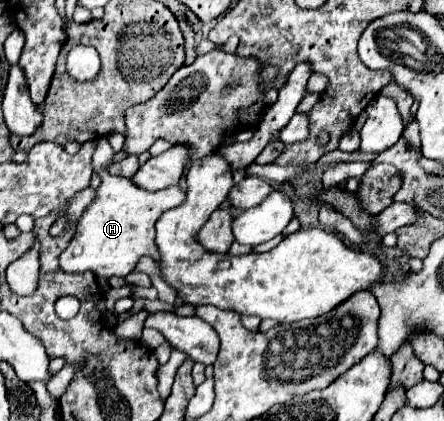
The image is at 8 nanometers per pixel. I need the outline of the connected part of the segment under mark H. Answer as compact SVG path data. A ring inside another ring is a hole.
M106 138L96 140L96 150L92 156L94 172L100 176L102 184L96 190L96 200L84 210L82 218L76 222L76 234L68 248L60 254L60 268L64 272L76 274L92 270L100 278L110 276L128 276L140 256L152 256L158 260L158 252L154 252L154 224L158 218L180 206L186 200L186 192L176 184L164 190L144 190L138 184L134 184L130 178L124 176L112 176L108 172L107 159L112 159L115 151Z

